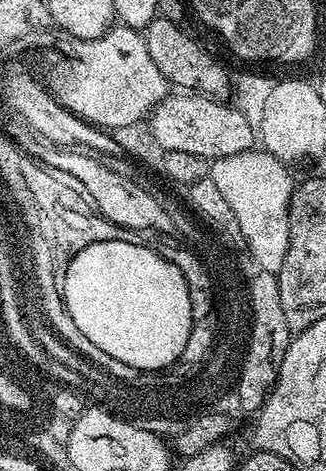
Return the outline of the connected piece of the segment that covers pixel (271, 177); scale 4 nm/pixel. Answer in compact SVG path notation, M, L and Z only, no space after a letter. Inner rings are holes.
M251 149L211 162L209 179L224 193L224 201L234 214L233 222L240 235L246 239L251 255L258 263L259 271L277 273L290 245L290 198L294 193L296 179L290 176L291 168L265 149Z

